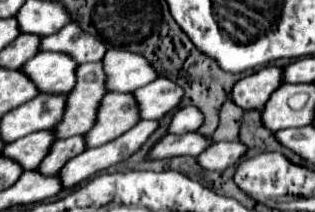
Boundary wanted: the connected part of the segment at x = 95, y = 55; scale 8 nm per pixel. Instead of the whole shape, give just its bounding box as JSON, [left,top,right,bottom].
[40,22,106,64]

